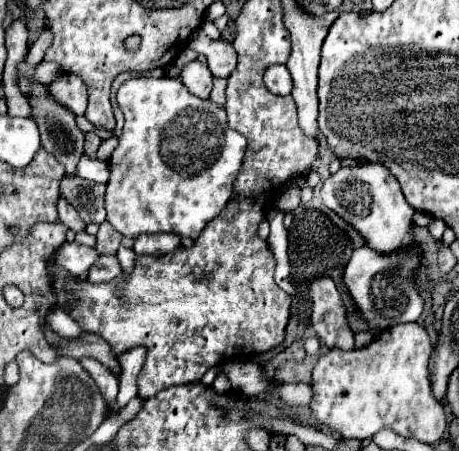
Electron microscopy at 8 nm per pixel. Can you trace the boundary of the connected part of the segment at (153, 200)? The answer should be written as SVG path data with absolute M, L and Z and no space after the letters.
M130 78L118 92L116 102L124 112L124 130L118 146L108 160L110 178L106 182L108 222L128 238L140 232L172 232L180 236L198 236L202 228L214 220L232 196L232 184L242 166L246 138L226 124L226 110L212 100L194 96L178 78Z

